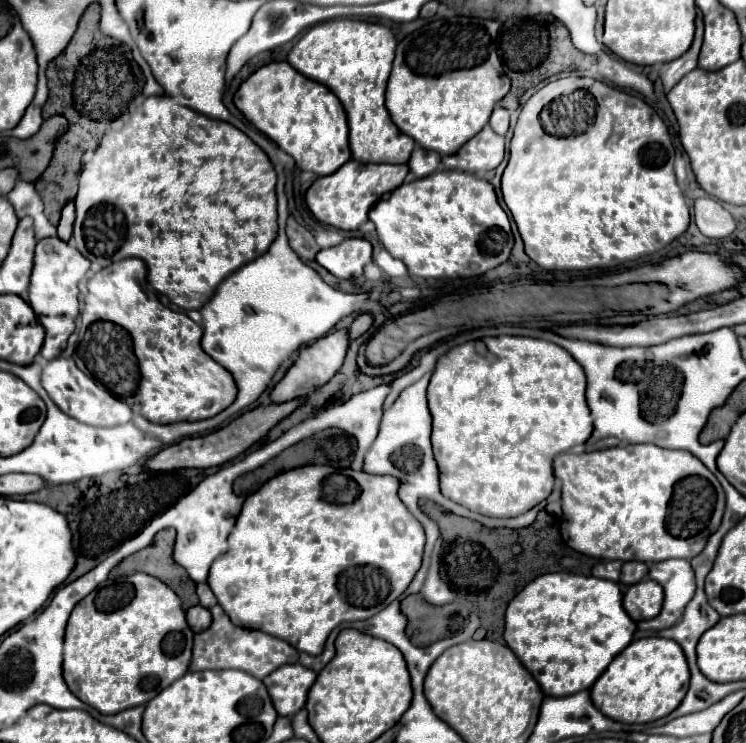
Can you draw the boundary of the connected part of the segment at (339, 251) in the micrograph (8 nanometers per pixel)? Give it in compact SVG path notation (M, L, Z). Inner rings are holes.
M346 238L342 244L320 250L316 262L324 266L336 278L358 278L362 276L364 264L372 260L372 244L364 238Z

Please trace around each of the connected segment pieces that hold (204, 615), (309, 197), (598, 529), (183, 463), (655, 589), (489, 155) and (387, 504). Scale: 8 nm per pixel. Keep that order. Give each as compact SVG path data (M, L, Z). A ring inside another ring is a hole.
M192 606L188 612L186 612L186 620L190 624L190 628L194 632L204 632L210 624L212 624L212 616L210 616L210 610L204 608L204 606Z
M348 160L334 174L318 178L306 190L306 206L322 224L330 224L340 230L358 230L368 220L368 210L380 200L382 194L398 188L408 174L406 164L364 164Z
M632 444L586 454L558 454L554 458L554 476L562 480L562 538L572 550L592 558L622 562L662 562L670 558L692 560L702 552L708 536L716 532L722 520L722 514L718 514L716 510L720 494L712 484L712 480L716 480L714 474L686 450L666 450L652 444Z
M290 400L284 404L266 404L266 406L258 406L250 412L244 412L242 416L238 416L236 420L232 420L228 426L206 434L206 436L196 436L196 438L186 438L178 444L172 444L164 450L160 450L158 454L154 454L152 458L146 460L144 470L146 472L170 472L170 470L180 470L180 468L212 468L212 466L222 466L224 462L234 460L236 456L240 456L242 452L246 452L252 444L256 444L258 440L262 440L268 430L278 424L282 418L286 418L294 408L298 408L300 400Z
M652 580L632 584L624 594L624 610L634 622L658 616L664 600L664 590Z
M484 126L456 154L442 156L442 166L460 172L494 170L504 158L504 136L498 136L490 126Z
M300 466L288 472L282 472L274 478L270 478L266 484L262 484L254 494L250 494L244 500L242 512L238 516L238 522L228 538L228 552L220 556L208 576L208 584L218 598L218 604L228 612L230 620L236 626L244 628L260 628L262 632L268 632L276 638L288 640L296 650L306 652L306 654L320 654L322 646L328 638L328 634L342 622L354 622L354 620L366 620L386 608L392 600L396 600L412 582L414 574L418 572L422 564L422 552L424 552L424 530L420 528L420 522L408 512L408 508L398 500L398 480L392 476L372 476L366 472L354 472L350 468L338 470L332 466Z

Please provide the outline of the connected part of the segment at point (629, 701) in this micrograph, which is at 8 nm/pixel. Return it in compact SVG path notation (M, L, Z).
M640 638L630 642L590 688L592 702L612 720L646 724L670 714L688 690L688 664L682 648L668 638Z

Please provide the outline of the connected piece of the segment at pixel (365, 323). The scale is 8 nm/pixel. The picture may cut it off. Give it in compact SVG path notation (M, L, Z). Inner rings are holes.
M370 314L358 316L358 318L350 324L350 328L348 328L348 338L350 338L350 340L356 340L356 338L362 336L370 326L372 326L372 316L370 316Z

